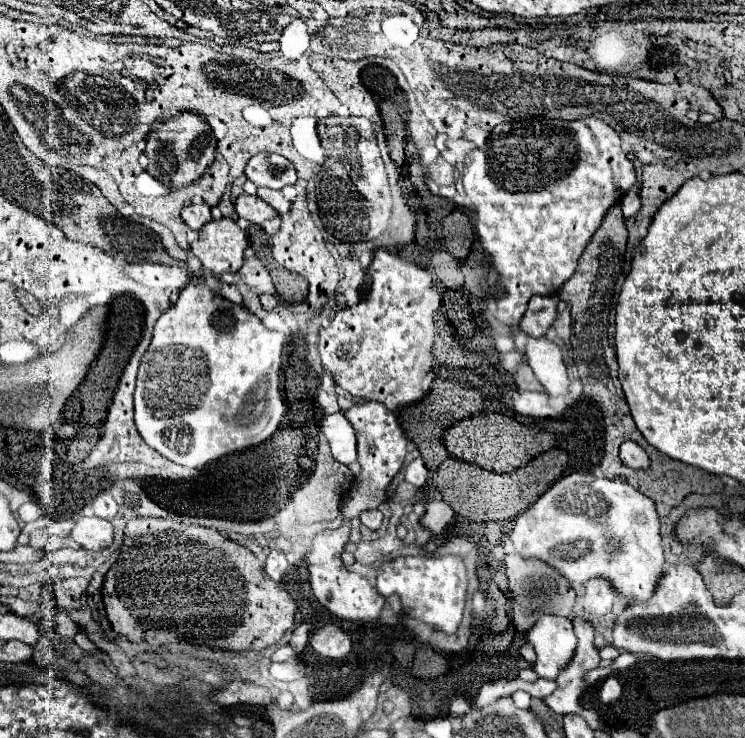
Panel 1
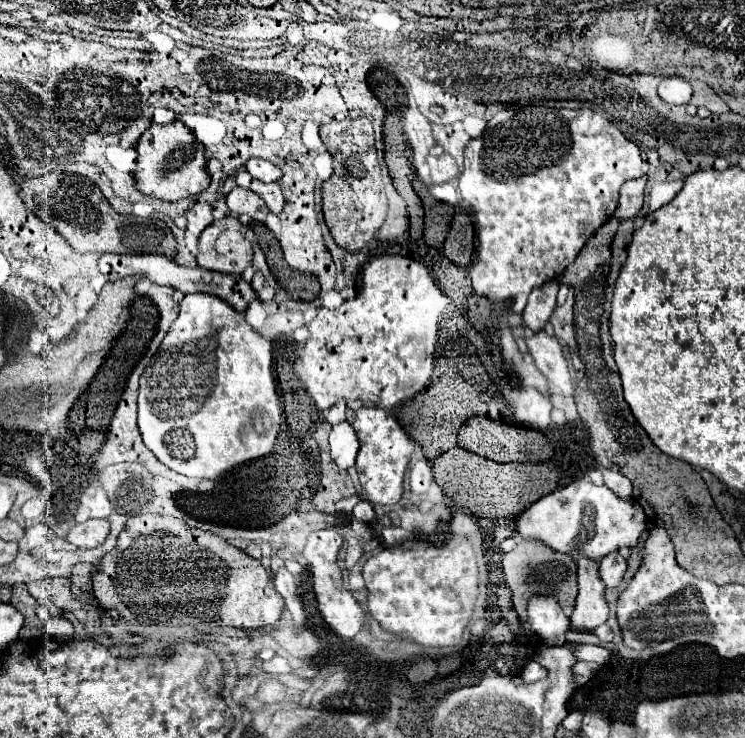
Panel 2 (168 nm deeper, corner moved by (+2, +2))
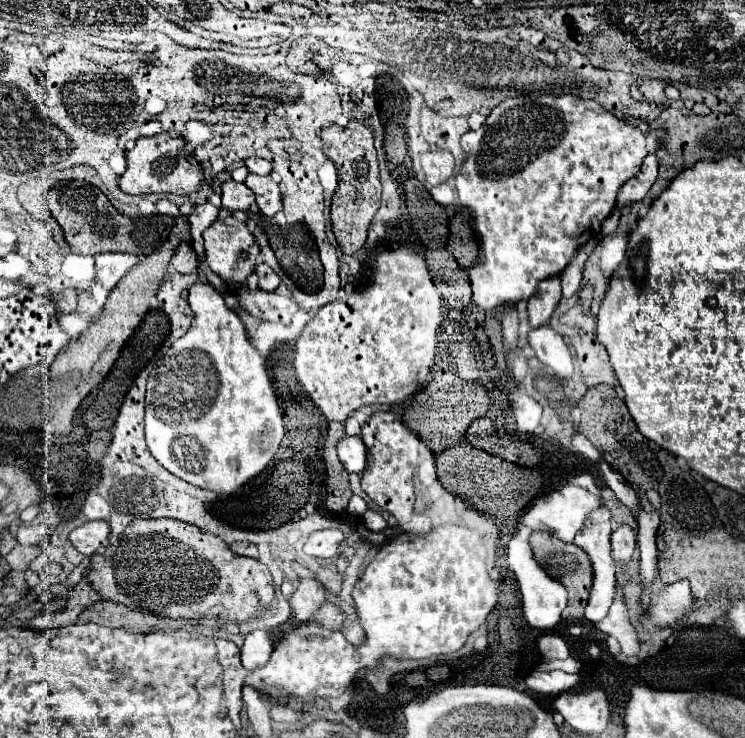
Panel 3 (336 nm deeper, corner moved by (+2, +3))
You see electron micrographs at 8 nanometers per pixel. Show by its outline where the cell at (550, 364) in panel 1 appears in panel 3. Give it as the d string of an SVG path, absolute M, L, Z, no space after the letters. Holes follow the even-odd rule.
M550 326L532 328L528 334L528 344L532 346L536 358L548 364L560 378L572 376L572 356L564 338Z

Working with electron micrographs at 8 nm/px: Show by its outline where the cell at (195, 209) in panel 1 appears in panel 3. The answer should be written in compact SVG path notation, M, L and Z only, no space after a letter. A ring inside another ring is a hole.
M204 202L204 204L198 204L192 214L188 216L190 220L190 228L192 228L192 246L198 254L200 260L204 260L204 242L202 242L202 232L212 226L218 218L218 208L212 206L210 202Z

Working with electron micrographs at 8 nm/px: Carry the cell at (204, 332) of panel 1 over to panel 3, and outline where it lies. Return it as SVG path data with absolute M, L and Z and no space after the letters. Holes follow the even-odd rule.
M194 282L190 286L188 302L190 302L190 308L194 312L194 324L190 326L190 330L180 340L174 342L174 346L168 350L168 354L162 358L162 362L150 372L150 378L148 378L148 390L146 390L146 444L148 444L150 452L152 452L152 456L168 472L172 472L174 476L178 476L184 482L194 484L200 489L230 498L230 496L238 496L242 486L246 482L250 482L254 476L258 476L260 472L264 472L266 466L274 460L274 456L278 454L278 448L282 444L282 438L284 438L284 422L280 422L280 406L276 402L276 394L274 394L272 382L268 378L264 358L258 354L258 350L252 348L252 344L250 344L248 336L246 336L246 328L244 328L242 320L226 306L222 294L216 288L212 288L210 284L206 284L206 282Z

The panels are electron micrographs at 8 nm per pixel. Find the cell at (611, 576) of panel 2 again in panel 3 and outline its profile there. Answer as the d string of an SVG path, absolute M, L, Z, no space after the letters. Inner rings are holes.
M618 524L612 532L612 554L618 564L628 564L636 548L636 532L628 524Z

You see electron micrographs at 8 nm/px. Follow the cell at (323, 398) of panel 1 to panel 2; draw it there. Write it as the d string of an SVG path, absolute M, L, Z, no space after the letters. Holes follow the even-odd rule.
M338 401L336 405L332 405L328 411L326 411L326 421L328 423L338 423L338 421L344 421L346 419L346 415L344 415L344 411L346 411L346 405L344 405L344 401Z

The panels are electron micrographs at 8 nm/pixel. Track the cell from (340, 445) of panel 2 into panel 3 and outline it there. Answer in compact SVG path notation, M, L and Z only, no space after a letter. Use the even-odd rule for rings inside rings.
M346 436L338 444L338 456L348 472L362 472L366 468L366 446L360 438Z

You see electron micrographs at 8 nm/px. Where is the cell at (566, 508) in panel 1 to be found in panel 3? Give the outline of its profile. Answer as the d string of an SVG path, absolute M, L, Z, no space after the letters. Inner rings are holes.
M564 486L552 494L536 498L534 506L524 514L524 524L530 526L532 530L546 530L564 542L572 542L574 536L578 534L578 530L582 528L588 512L598 508L598 504L602 504L602 500L594 494L590 494L588 490L578 488L578 486Z

